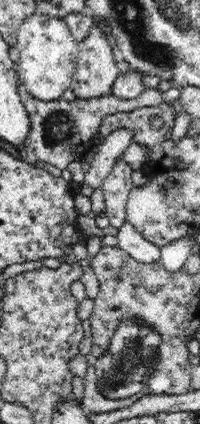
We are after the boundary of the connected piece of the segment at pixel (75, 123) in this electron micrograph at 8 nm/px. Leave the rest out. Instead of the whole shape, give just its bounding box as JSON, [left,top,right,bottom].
[19,84,164,170]

